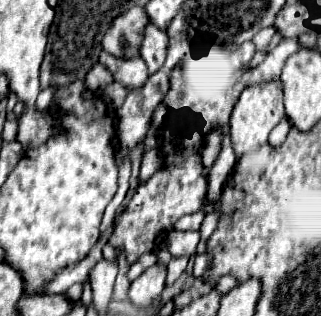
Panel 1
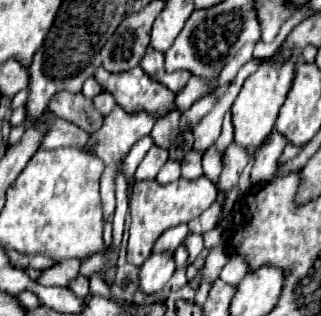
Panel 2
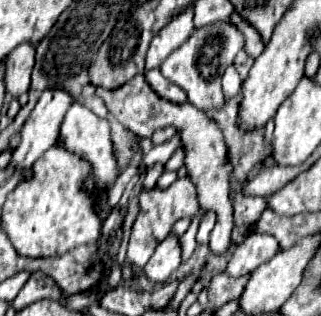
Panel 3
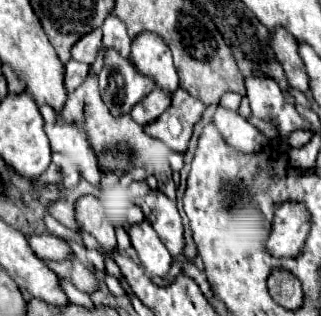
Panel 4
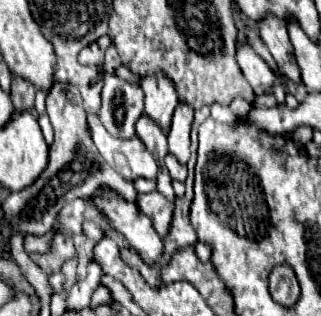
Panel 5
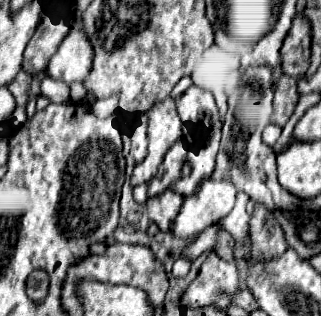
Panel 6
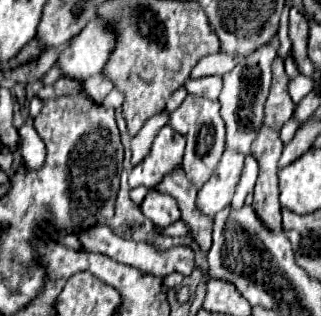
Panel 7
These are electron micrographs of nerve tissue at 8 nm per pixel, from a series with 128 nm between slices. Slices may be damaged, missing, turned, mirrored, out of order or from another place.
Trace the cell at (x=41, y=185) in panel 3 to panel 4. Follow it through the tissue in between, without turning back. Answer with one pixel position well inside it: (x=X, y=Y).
(x=291, y=223)

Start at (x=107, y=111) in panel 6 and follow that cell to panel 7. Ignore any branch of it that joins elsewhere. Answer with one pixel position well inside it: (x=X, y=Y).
(x=113, y=101)

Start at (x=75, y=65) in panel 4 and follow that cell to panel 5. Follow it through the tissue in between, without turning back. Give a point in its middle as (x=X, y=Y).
(x=74, y=170)

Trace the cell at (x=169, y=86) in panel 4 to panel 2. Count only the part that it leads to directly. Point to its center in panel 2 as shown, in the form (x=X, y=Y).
(x=177, y=8)

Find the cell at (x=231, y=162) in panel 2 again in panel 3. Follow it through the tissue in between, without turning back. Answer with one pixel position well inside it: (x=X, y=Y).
(x=136, y=105)

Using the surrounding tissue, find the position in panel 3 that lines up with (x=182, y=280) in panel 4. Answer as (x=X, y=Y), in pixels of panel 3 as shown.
(x=138, y=280)

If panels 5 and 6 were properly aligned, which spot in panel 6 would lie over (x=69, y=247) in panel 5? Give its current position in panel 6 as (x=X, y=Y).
(x=251, y=247)

